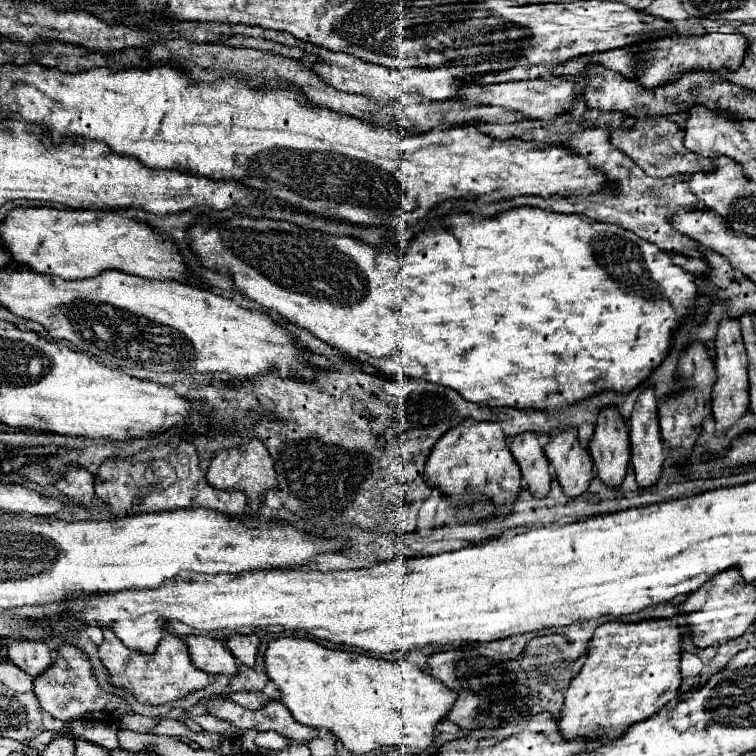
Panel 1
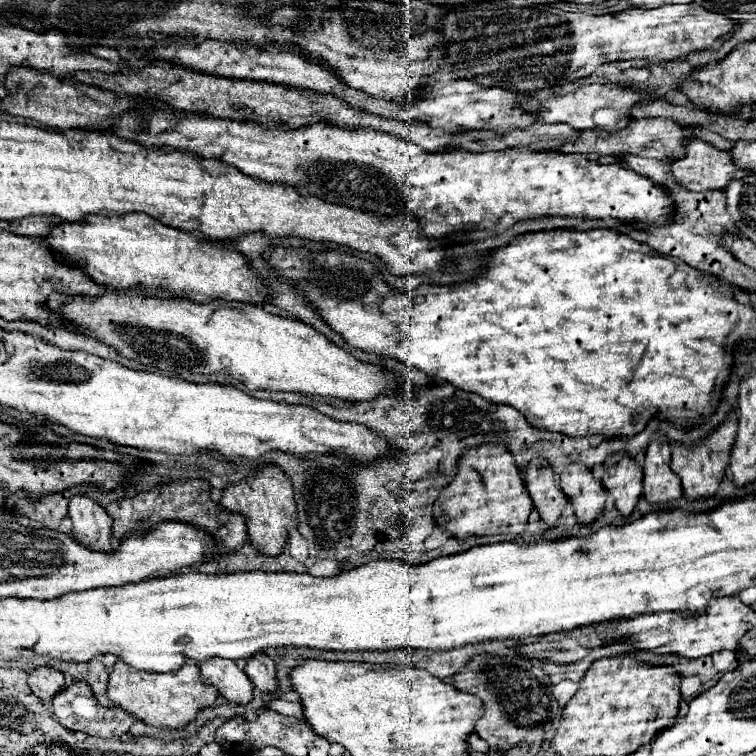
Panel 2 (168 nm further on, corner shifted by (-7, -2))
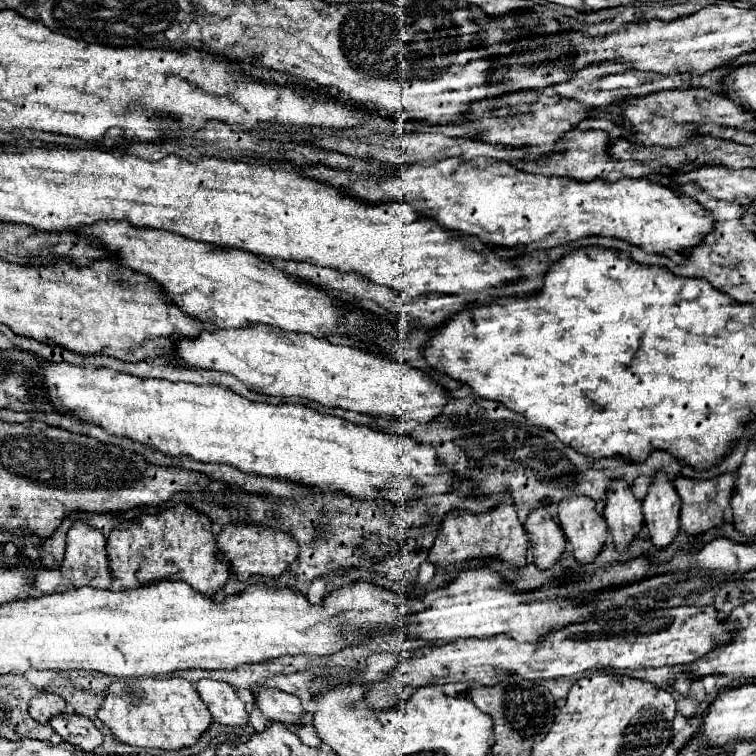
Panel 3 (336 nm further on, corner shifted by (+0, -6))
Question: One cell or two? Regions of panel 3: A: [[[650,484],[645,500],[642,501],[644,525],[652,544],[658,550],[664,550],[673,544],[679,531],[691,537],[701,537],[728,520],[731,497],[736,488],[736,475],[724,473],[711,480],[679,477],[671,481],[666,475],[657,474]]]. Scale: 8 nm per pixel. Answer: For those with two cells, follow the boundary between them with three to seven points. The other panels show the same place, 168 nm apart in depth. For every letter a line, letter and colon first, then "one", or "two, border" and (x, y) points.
A: two, border (673, 481), (674, 489), (681, 503), (679, 508), (680, 530)

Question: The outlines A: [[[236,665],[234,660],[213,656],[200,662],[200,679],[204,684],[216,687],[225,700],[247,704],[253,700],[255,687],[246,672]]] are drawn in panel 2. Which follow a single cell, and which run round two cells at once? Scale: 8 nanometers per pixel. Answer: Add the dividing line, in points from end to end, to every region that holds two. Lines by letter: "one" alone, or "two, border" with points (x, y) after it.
A: one

